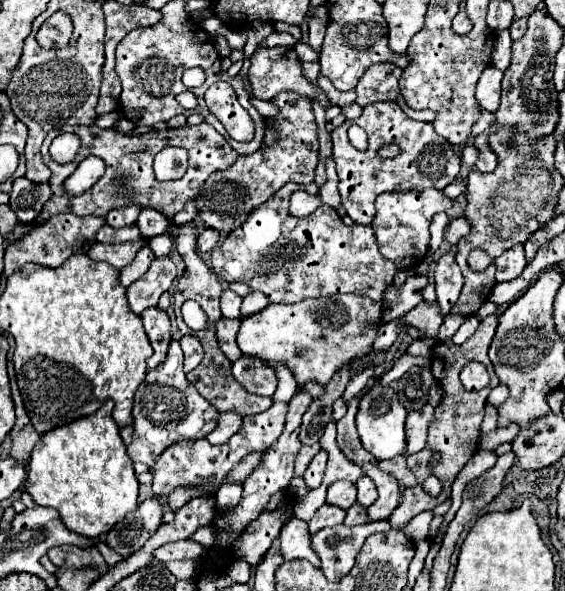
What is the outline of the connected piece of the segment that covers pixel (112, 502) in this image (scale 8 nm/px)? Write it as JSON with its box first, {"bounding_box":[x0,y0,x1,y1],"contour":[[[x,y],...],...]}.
{"bounding_box":[27,400,139,538],"contour":[[[107,400],[93,416],[49,430],[35,444],[29,460],[27,494],[37,506],[57,508],[63,524],[87,538],[105,536],[137,506],[139,482],[111,410],[113,402]]]}

